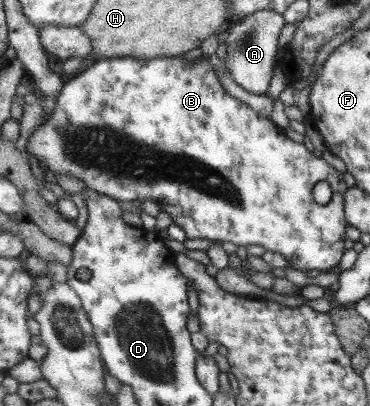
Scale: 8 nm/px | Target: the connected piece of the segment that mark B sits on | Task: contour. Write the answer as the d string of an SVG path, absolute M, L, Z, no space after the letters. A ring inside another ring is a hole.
M181 56L152 59L101 58L101 60L90 64L79 76L65 83L60 88L58 95L51 116L36 127L27 138L26 152L33 154L45 171L49 170L55 176L57 174L71 175L71 177L83 181L88 190L96 190L99 194L123 203L151 198L158 203L161 211L169 214L174 224L181 226L186 231L186 238L191 238L191 240L193 238L205 238L211 242L232 242L238 247L258 244L266 250L280 252L289 262L289 266L295 270L301 270L301 272L337 270L343 252L346 250L344 245L345 228L349 225L344 213L344 196L348 187L343 180L343 174L337 172L331 164L327 164L328 157L320 158L311 154L303 146L303 143L289 140L281 128L277 128L264 116L257 116L258 112L253 111L247 103L243 103L235 96L230 95L220 80L217 79L216 71L206 57L193 61L184 60ZM321 181L328 182L332 189L331 200L325 205L316 203L311 196L311 190Z

